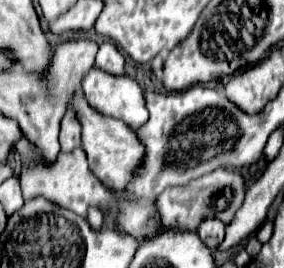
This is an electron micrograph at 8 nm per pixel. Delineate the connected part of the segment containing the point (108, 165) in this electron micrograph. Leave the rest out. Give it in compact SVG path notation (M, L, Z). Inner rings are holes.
M77 88L71 94L71 100L67 104L67 108L71 108L81 124L81 134L83 134L83 150L87 152L89 158L89 168L91 172L101 180L101 184L105 184L111 190L123 190L127 186L127 182L131 180L133 170L139 166L141 158L143 158L143 146L139 144L135 132L123 124L123 120L115 120L111 116L105 116L101 112L97 112L95 108L91 108L83 96L83 90Z

